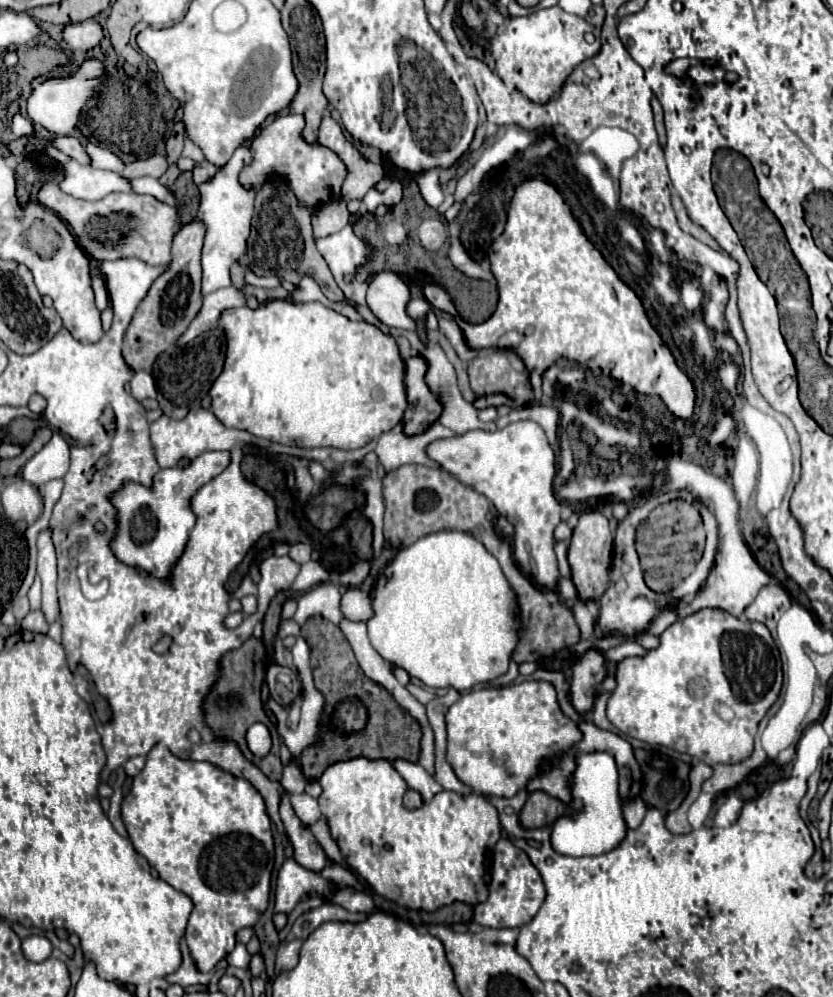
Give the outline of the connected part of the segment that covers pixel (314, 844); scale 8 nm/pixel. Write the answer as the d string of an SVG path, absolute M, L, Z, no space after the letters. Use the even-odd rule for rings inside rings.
M285 792L281 794L279 812L281 812L281 820L285 824L285 832L295 850L293 860L311 872L321 872L329 864L329 860L327 860L321 844L317 842L317 838L311 834L311 830L307 830L303 826L303 822L297 818L297 814L293 812L289 796Z

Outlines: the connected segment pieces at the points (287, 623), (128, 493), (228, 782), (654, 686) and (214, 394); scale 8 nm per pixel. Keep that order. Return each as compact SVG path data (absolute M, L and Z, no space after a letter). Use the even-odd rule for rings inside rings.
M283 620L281 626L279 626L279 638L285 638L285 636L299 636L301 632L301 626L293 620Z
M203 452L181 468L163 468L153 476L153 484L147 488L137 482L123 484L121 490L109 496L117 510L117 532L111 538L111 552L127 566L139 568L155 578L171 578L175 560L183 556L189 534L197 516L191 510L191 496L211 478L221 474L229 464L229 452Z
M157 744L147 754L145 768L133 778L131 792L123 798L121 818L135 850L147 858L167 884L191 898L193 912L189 916L185 940L195 968L199 968L199 972L211 972L215 964L235 948L237 930L255 926L269 902L275 846L271 820L265 812L261 794L249 780L237 778L211 762L181 760L171 754L169 748Z
M703 608L671 624L659 636L659 646L647 650L645 656L631 656L617 662L615 680L617 686L607 702L607 718L623 734L685 752L715 766L741 762L753 752L757 726L779 696L783 672L779 650L765 624L731 616L719 608Z
M271 300L267 304L261 304L257 310L251 310L249 306L229 308L223 310L219 316L219 324L223 328L223 334L227 338L227 356L223 364L223 372L215 380L215 384L209 388L211 396L211 410L217 416L219 422L223 422L229 428L247 430L259 438L267 438L279 444L287 446L301 446L301 448L319 448L319 446L333 446L341 450L355 450L365 444L369 444L379 434L391 430L395 424L401 422L403 412L407 408L407 396L405 396L405 364L399 356L395 338L389 334L383 334L379 328L359 320L351 322L345 316L333 312L331 308L323 306L321 302L307 302L307 304L295 304L293 300Z

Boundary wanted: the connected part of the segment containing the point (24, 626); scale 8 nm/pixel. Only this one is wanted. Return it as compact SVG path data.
M41 610L29 612L21 620L19 626L21 626L21 630L29 630L29 632L37 632L37 634L47 634L47 630L49 630L49 624L47 624L47 620L45 620L45 616L43 616Z

